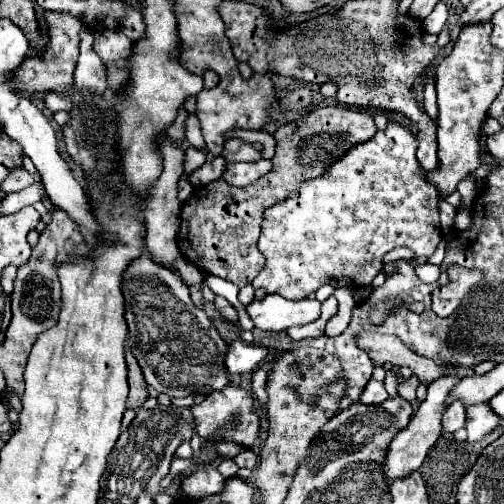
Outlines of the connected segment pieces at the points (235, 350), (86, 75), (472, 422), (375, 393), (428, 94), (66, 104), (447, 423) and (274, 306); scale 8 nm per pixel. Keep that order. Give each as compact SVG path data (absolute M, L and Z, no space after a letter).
M237 339L231 343L229 353L225 357L225 365L229 373L241 375L253 371L261 361L265 361L269 355L269 347L265 343L247 343L243 339Z
M83 25L79 39L81 39L81 55L75 69L75 89L89 89L101 95L107 89L107 79L105 67L99 55L93 51L93 33Z
M487 403L481 405L471 405L467 407L467 433L469 433L469 443L481 441L487 433L491 433L499 423L499 417L489 409Z
M371 379L371 381L367 383L363 395L361 395L361 401L367 403L367 405L381 405L381 401L385 401L385 397L389 397L389 395L387 395L383 383Z
M431 79L425 85L425 97L423 97L423 109L425 113L435 121L437 119L437 93L435 93L435 81Z
M45 93L43 103L49 111L67 111L67 109L71 109L71 101L57 95L57 93Z
M455 401L447 411L445 417L441 419L443 431L445 433L455 433L465 425L465 407L461 405L461 401Z
M267 295L263 301L253 301L249 317L261 331L285 331L293 325L307 325L321 315L321 301L301 299L289 301L281 295Z

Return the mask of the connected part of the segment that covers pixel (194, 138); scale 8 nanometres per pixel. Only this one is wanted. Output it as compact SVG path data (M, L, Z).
M189 115L185 121L185 139L195 147L195 149L205 149L205 141L199 129L199 121L195 115Z

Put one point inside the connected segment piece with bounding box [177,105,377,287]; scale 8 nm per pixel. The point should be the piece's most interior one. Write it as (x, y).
(220, 224)

